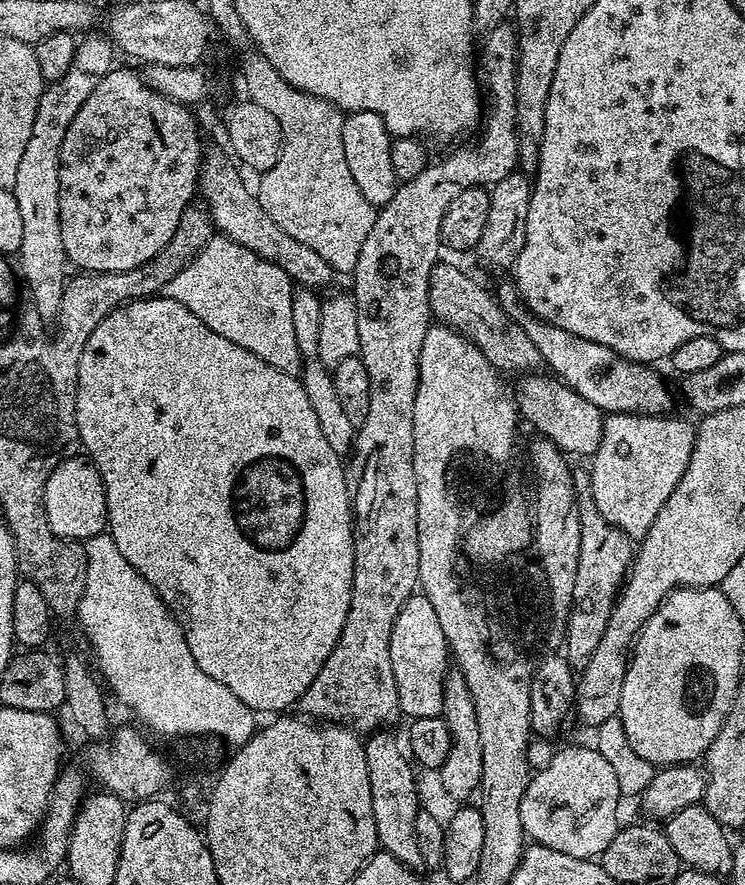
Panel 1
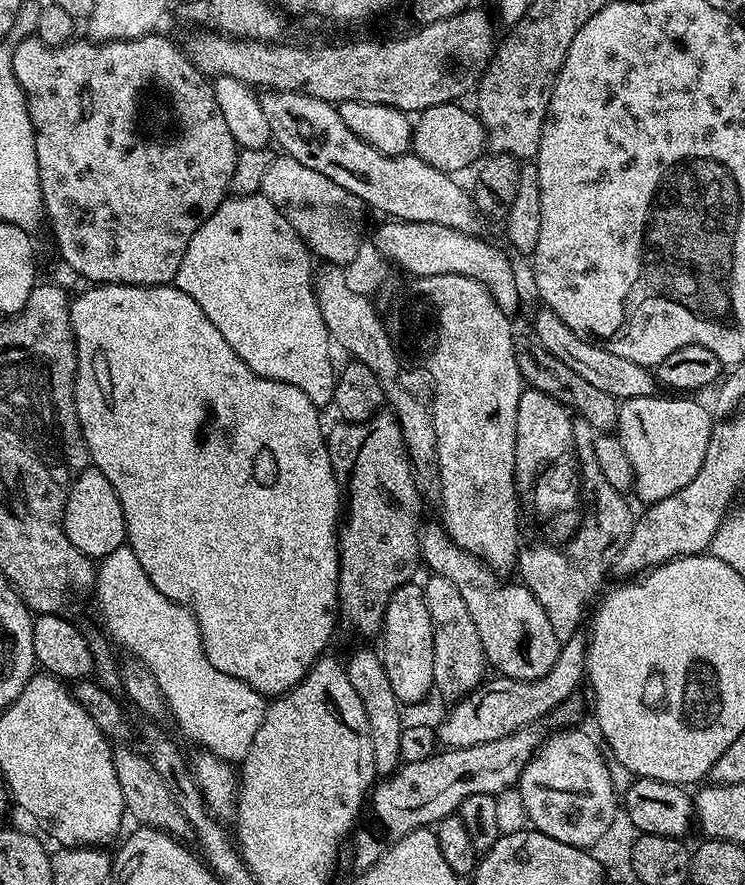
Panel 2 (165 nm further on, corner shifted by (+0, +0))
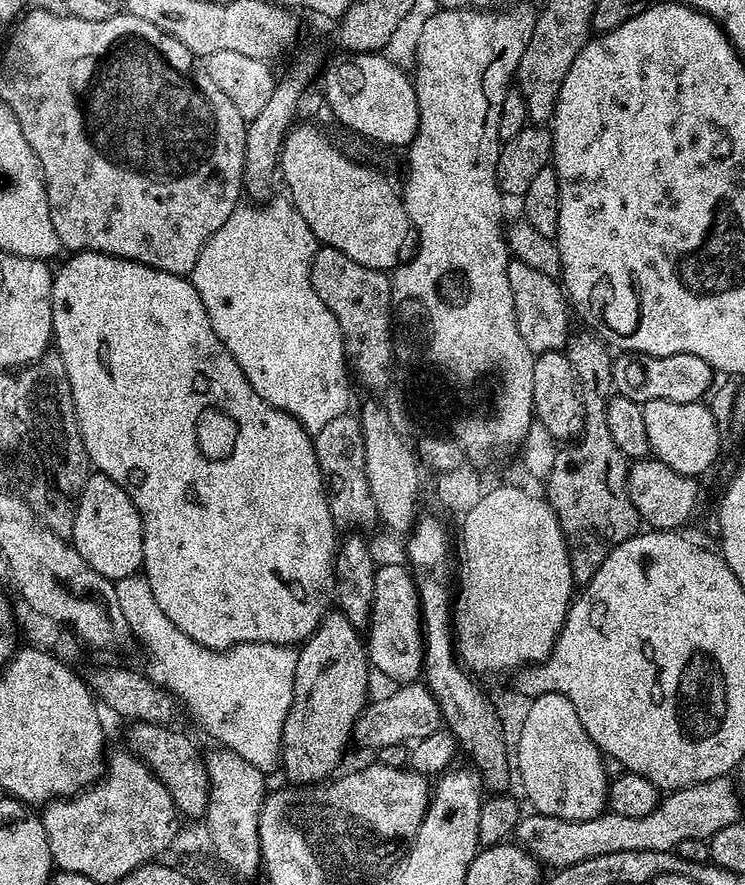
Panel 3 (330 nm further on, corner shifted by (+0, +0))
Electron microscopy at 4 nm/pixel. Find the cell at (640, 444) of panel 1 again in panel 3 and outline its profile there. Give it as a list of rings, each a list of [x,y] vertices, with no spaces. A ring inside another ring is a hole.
[[[661,400],[646,402],[642,407],[649,453],[678,474],[703,477],[703,472],[720,456],[720,428],[713,409],[704,402],[687,404]]]

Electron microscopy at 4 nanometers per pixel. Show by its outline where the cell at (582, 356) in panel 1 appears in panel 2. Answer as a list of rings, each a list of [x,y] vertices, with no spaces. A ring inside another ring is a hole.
[[[389,219],[377,230],[374,243],[381,257],[385,261],[393,260],[404,272],[409,272],[409,277],[423,278],[425,276],[441,276],[442,274],[458,274],[466,278],[474,278],[488,288],[488,293],[494,298],[496,305],[509,314],[515,314],[520,308],[520,288],[516,285],[516,272],[508,261],[506,253],[495,248],[494,245],[481,238],[479,235],[460,233],[450,226],[439,225],[438,222],[404,221]]]

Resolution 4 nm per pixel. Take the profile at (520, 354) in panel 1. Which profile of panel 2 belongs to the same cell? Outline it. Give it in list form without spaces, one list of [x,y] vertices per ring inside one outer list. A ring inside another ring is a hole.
[[[520,342],[516,345],[516,361],[520,367],[520,379],[525,385],[562,402],[565,408],[575,413],[579,419],[590,422],[592,429],[604,434],[611,433],[615,429],[620,413],[620,404],[617,400],[610,394],[596,389],[595,386],[590,386],[590,382],[574,374],[570,366],[558,362],[558,358],[554,358],[554,354],[547,352],[541,344],[535,342],[529,344]]]

